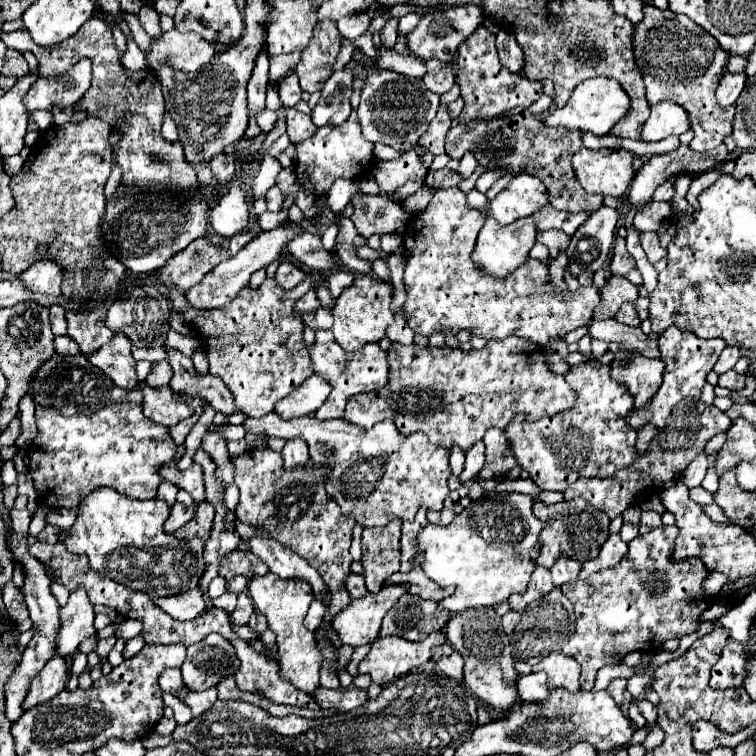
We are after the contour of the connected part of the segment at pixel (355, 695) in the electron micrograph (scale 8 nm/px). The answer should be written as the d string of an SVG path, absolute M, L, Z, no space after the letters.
M355 686L345 688L335 688L335 690L325 690L325 688L317 688L313 692L313 696L317 698L317 702L327 710L327 708L335 708L339 712L351 712L355 708L359 708L365 700L367 700L367 690L359 690Z

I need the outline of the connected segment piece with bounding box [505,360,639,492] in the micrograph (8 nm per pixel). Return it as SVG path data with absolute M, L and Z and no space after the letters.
M591 360L571 368L565 380L579 392L579 402L571 412L567 410L555 418L543 418L531 424L523 416L517 416L505 428L519 466L531 474L541 490L553 492L563 492L581 476L613 476L639 458L635 454L637 434L625 424L625 416L633 408L633 398L621 384L611 382L609 366L599 366L597 360Z

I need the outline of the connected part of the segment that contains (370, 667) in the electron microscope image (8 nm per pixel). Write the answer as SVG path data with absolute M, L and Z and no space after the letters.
M431 634L423 642L389 636L373 642L369 654L359 664L359 674L369 674L371 682L385 686L395 678L409 674L413 668L431 660L431 648L439 644L439 636Z

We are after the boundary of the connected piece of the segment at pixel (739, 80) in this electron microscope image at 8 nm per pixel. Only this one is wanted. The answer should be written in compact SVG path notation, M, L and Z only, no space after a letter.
M725 72L721 82L719 82L719 88L717 88L717 102L721 108L727 108L731 104L735 104L735 100L739 98L741 90L745 86L745 74L731 74L731 72Z

